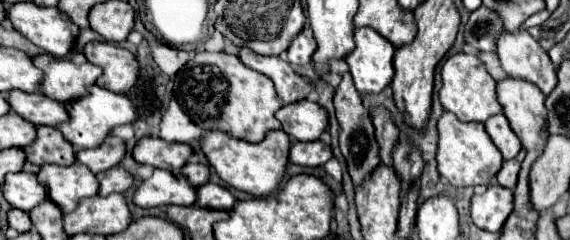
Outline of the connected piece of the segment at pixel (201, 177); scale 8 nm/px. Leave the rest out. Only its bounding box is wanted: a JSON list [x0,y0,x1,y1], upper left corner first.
[180,162,208,186]

